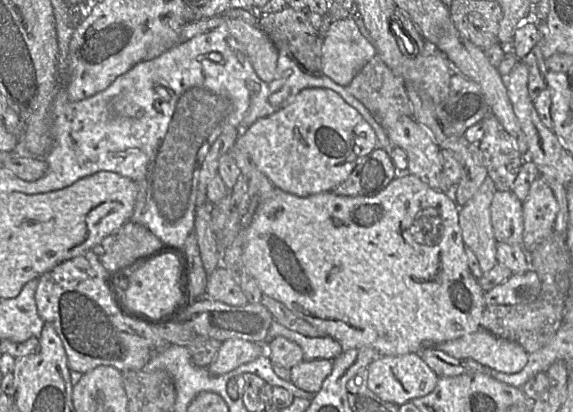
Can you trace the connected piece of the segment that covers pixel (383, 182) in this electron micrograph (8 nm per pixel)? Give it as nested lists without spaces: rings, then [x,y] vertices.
[[[375,147],[356,165],[351,174],[332,191],[343,196],[372,196],[383,190],[397,175],[390,149]]]

